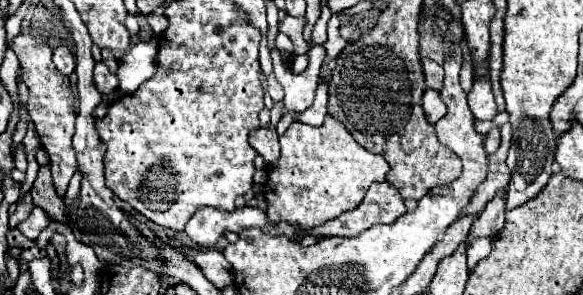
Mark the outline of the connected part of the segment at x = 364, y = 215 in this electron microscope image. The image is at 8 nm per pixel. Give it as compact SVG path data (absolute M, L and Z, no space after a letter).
M375 183L369 187L361 205L353 211L343 213L341 217L309 231L309 235L325 235L325 237L357 237L365 229L377 223L395 223L401 215L405 215L405 203L399 191L389 183Z

